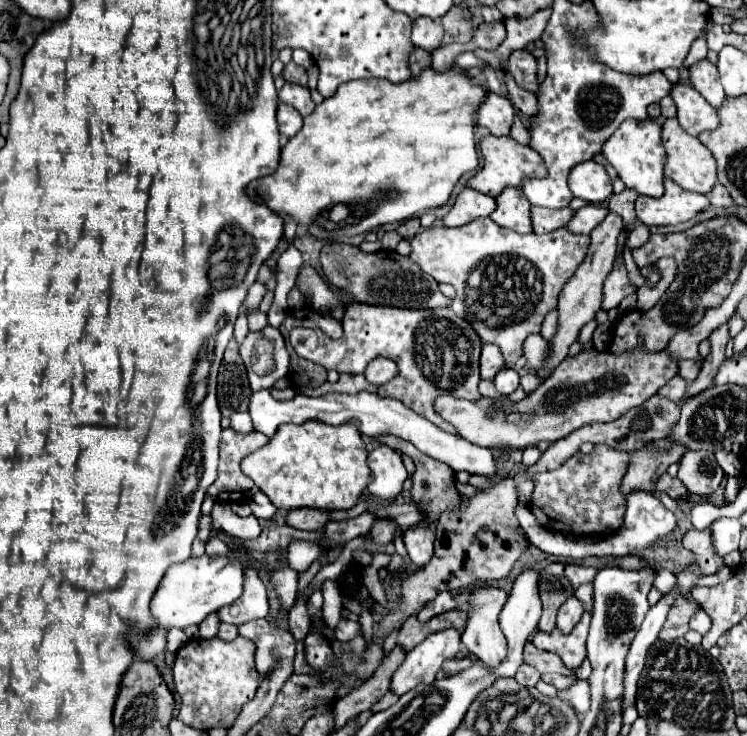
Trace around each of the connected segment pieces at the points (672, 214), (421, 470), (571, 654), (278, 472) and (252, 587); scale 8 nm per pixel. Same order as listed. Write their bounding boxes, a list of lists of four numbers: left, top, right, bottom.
[[635,179,709,225],[379,437,461,525],[533,613,591,671],[243,421,369,509],[217,567,269,625]]

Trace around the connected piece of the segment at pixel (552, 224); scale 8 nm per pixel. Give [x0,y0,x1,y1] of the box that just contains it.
[531,207,573,233]

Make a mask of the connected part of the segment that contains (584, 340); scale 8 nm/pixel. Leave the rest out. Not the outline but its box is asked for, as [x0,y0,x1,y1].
[579,321,597,351]

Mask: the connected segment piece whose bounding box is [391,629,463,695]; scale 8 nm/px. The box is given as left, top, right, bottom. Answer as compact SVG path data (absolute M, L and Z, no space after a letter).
M443 629L411 649L391 679L391 691L403 695L419 683L433 683L441 663L453 659L461 651L461 633L461 629Z

